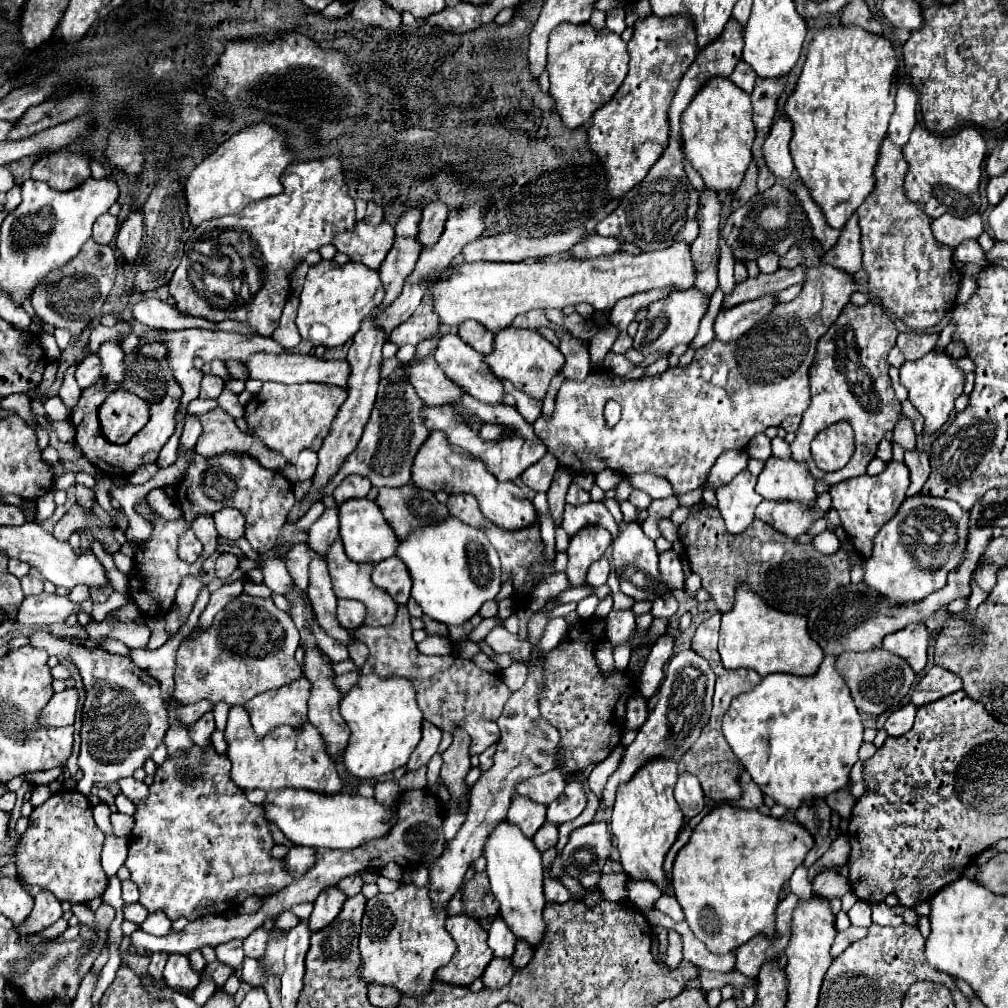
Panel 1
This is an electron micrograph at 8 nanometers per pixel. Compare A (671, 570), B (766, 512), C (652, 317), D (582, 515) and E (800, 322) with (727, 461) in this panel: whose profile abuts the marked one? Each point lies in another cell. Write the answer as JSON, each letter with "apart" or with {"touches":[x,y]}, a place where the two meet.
{"A":"apart","B":"apart","C":"apart","D":"apart","E":{"touches":[717,458]}}

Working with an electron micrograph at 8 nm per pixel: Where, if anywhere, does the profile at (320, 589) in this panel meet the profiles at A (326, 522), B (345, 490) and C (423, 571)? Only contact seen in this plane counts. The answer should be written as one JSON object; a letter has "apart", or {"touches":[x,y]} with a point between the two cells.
{"A":{"touches":[316,552]},"B":"apart","C":"apart"}

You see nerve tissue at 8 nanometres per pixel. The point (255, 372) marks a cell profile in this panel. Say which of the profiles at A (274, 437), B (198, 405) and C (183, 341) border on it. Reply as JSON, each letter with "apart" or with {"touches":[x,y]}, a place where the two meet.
{"A":{"touches":[306,382]},"B":"apart","C":{"touches":[265,352]}}

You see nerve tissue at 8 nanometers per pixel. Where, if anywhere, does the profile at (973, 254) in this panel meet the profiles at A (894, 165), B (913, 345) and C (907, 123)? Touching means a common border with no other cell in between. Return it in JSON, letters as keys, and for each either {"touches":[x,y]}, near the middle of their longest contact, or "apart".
{"A":{"touches":[953,255]},"B":"apart","C":"apart"}

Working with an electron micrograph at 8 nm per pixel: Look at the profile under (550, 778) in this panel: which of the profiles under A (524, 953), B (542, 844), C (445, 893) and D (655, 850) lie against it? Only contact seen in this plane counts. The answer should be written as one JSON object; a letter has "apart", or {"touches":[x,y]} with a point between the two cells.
{"A":"apart","B":"apart","C":{"touches":[529,777]},"D":"apart"}

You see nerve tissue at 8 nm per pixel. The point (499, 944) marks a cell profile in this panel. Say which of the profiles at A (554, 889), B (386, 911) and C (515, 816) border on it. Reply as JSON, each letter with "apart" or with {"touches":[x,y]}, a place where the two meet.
{"A":"apart","B":"apart","C":"apart"}

